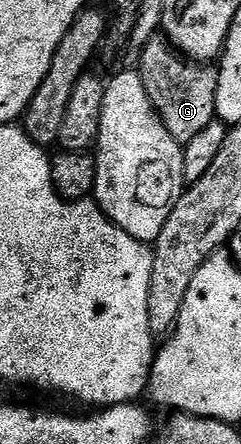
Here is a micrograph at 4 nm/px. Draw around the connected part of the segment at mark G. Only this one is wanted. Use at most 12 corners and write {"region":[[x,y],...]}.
{"region":[[170,42],[138,51],[145,92],[181,144],[217,121],[214,65]]}

